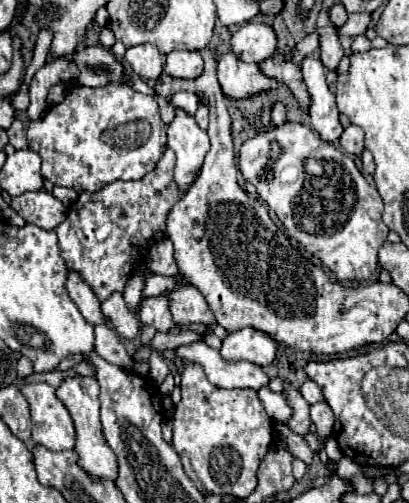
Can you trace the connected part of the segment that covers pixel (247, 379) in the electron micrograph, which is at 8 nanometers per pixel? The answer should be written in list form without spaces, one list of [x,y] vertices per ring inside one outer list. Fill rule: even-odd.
[[[204,342],[180,346],[176,350],[176,356],[186,358],[190,362],[198,362],[204,368],[208,380],[226,390],[234,388],[260,390],[270,384],[270,378],[262,366],[256,366],[252,362],[226,362],[218,350],[208,348]]]

